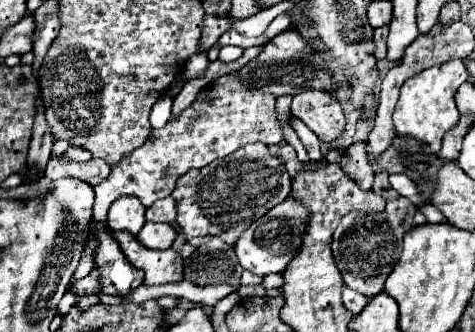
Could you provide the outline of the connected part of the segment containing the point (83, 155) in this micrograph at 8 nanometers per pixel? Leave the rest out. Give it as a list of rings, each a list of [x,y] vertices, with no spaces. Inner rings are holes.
[[[72,146],[69,147],[63,154],[66,160],[82,163],[92,158],[92,154],[83,147]]]

